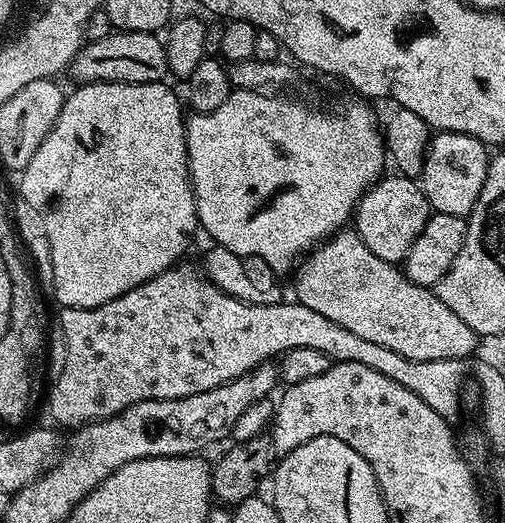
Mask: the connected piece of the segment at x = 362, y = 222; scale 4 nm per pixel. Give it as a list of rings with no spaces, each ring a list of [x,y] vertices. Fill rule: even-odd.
[[[399,173],[390,175],[373,183],[356,204],[354,230],[366,249],[374,253],[374,257],[382,257],[382,261],[400,265],[410,253],[414,241],[418,241],[428,220],[430,208],[424,189],[417,180]]]

